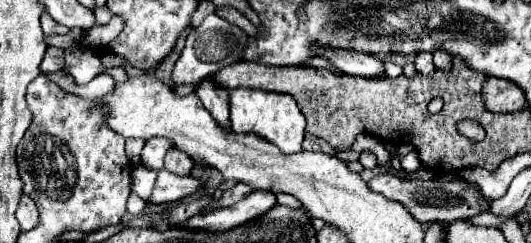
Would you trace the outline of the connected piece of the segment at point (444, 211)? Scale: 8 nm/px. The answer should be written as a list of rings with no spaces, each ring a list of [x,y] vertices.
[[[383,173],[367,181],[367,187],[375,193],[381,193],[383,197],[401,203],[419,223],[431,223],[431,221],[445,221],[445,223],[455,223],[463,221],[467,217],[479,215],[489,209],[489,201],[479,201],[477,199],[477,187],[469,185],[465,181],[453,179],[453,177],[443,177],[439,181],[423,181],[423,179],[401,179],[395,173]]]

